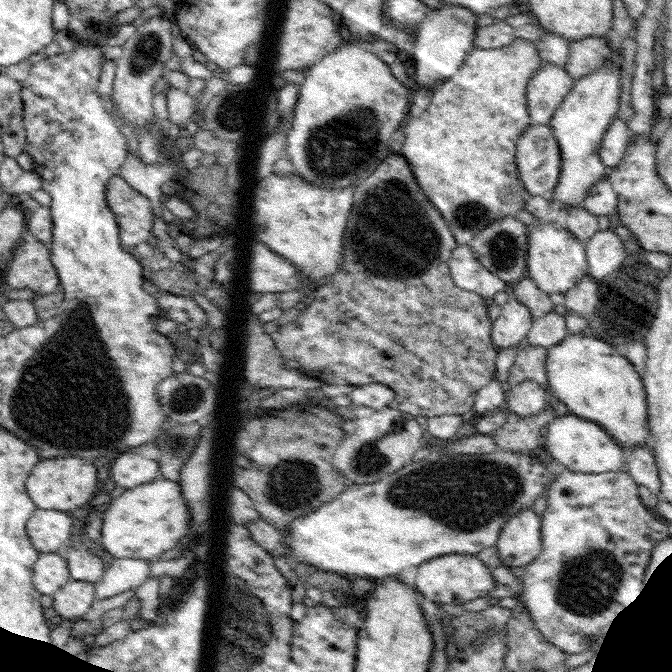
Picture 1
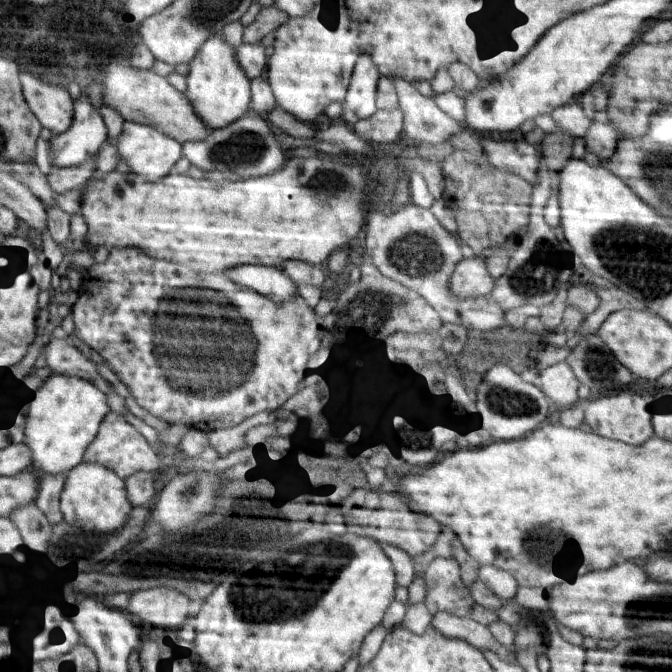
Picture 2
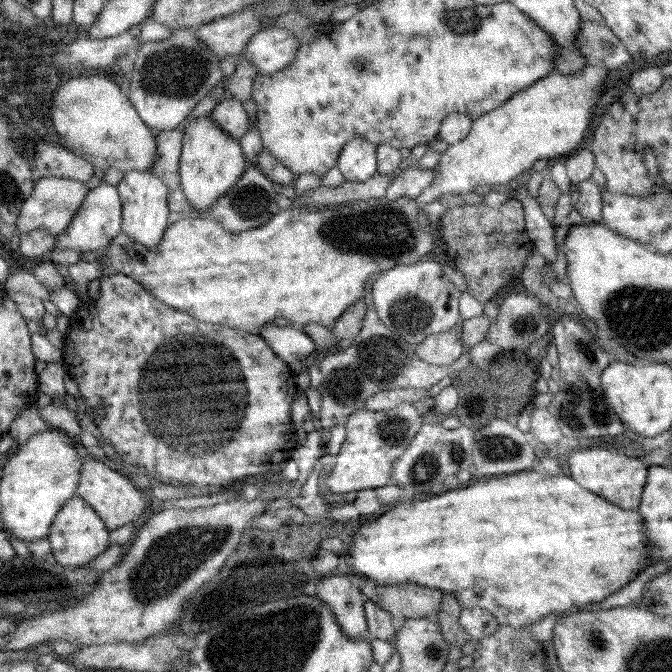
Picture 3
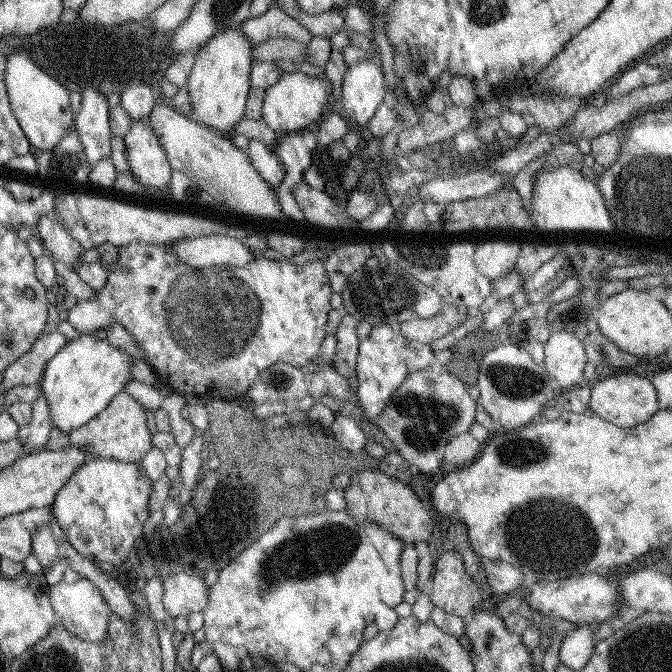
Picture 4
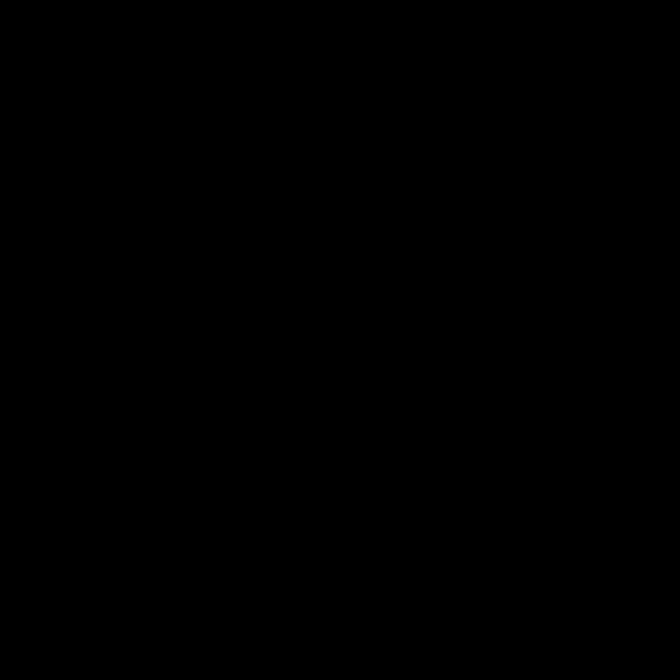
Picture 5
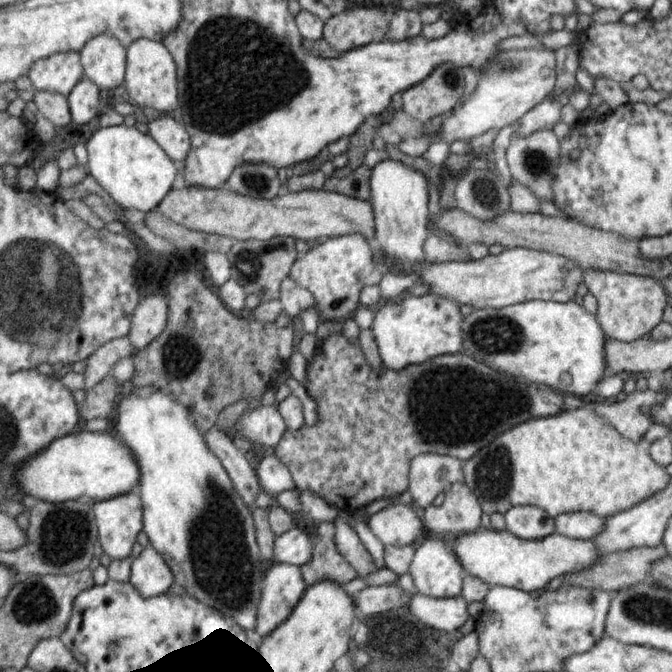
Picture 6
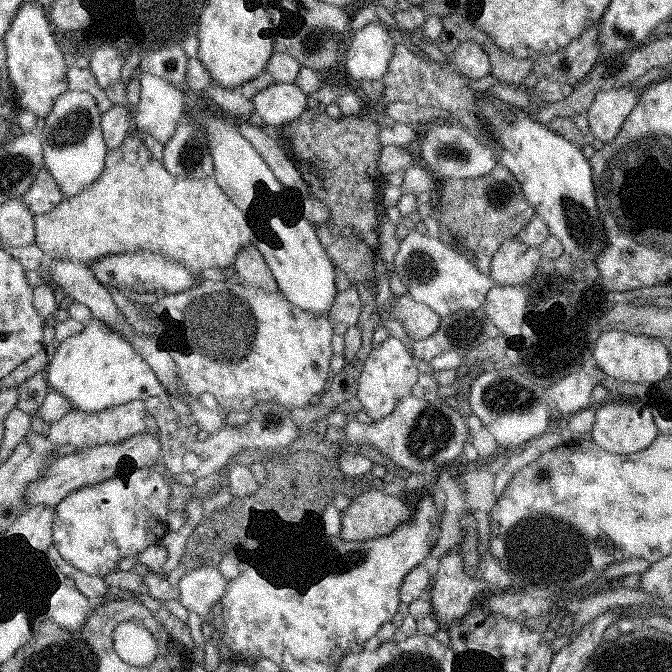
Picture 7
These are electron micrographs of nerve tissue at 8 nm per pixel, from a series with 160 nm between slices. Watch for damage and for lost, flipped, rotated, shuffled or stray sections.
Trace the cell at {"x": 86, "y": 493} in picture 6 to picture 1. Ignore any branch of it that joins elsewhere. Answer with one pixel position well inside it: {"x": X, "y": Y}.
{"x": 394, "y": 647}

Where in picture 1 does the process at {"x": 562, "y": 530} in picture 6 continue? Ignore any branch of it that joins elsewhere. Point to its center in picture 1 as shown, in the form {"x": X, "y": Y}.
{"x": 549, "y": 84}

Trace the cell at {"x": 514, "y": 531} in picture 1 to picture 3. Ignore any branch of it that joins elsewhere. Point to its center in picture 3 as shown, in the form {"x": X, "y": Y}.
{"x": 358, "y": 159}

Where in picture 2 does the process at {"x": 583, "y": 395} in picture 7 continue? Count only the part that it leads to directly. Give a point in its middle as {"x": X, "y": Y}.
{"x": 559, "y": 382}

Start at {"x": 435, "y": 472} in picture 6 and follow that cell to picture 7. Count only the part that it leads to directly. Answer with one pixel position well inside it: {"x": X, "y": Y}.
{"x": 285, "y": 169}

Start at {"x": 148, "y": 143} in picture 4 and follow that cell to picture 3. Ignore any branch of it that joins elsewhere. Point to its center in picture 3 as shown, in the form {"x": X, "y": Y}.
{"x": 145, "y": 197}

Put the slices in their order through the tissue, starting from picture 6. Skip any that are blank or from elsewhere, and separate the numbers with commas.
6, 1, 7, 4, 2, 3

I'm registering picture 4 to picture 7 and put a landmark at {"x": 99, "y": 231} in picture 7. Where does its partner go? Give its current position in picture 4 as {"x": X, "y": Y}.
{"x": 102, "y": 209}

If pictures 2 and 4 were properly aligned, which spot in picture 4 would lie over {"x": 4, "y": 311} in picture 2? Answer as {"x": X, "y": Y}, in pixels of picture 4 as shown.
{"x": 6, "y": 298}

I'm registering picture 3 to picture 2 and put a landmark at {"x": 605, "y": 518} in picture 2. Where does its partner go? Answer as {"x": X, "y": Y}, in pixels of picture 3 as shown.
{"x": 594, "y": 575}

